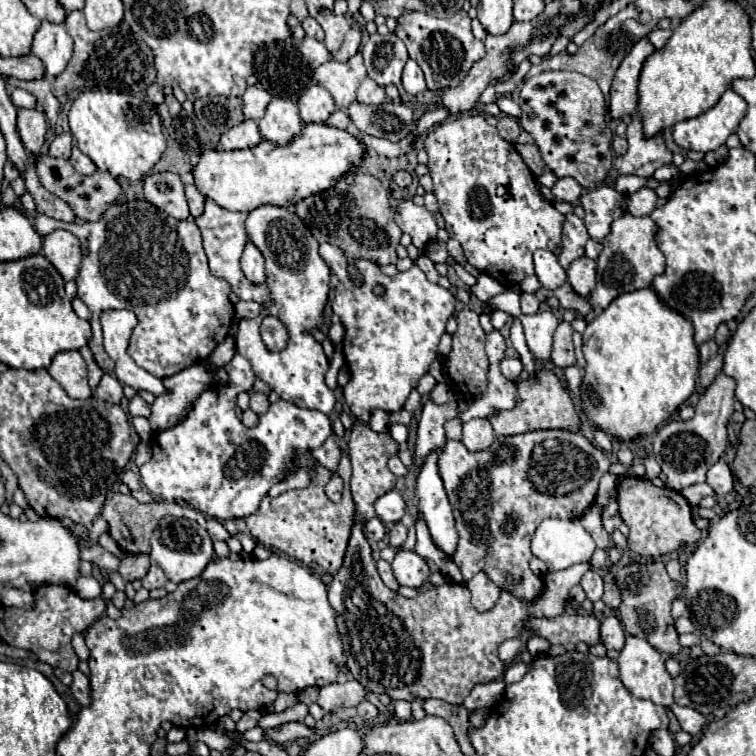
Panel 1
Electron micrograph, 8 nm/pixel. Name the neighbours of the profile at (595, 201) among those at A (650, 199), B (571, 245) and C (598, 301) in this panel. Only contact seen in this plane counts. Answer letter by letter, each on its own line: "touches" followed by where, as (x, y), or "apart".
A: touches (626, 204)
B: touches (586, 229)
C: touches (610, 226)

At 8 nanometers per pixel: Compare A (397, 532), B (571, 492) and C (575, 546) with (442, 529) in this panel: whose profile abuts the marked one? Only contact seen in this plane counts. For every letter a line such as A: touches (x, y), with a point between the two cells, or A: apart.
A: apart
B: touches (449, 502)
C: apart

